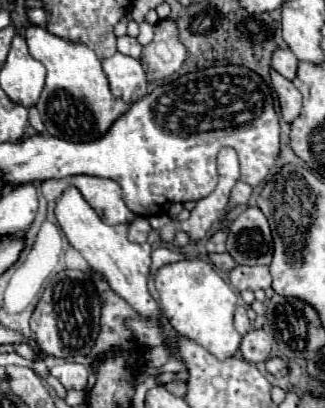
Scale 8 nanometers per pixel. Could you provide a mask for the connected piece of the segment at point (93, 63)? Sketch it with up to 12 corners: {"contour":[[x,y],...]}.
{"contour":[[39,25],[47,67],[37,109],[49,135],[101,137],[127,111],[87,45]]}

